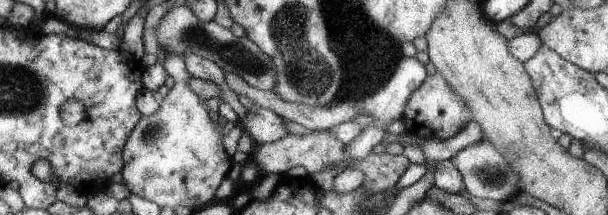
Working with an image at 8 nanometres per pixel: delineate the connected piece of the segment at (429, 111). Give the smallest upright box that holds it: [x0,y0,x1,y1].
[402,72,471,141]

